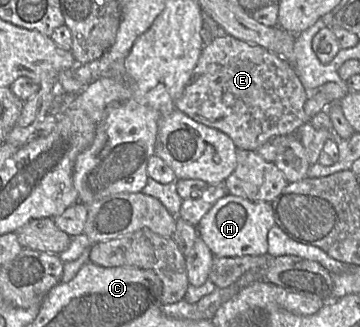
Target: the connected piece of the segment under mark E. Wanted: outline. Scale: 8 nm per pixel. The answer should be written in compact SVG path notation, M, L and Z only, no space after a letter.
M225 34L204 45L176 107L193 120L227 134L238 149L257 151L268 140L293 134L309 122L304 110L308 93L282 57Z

